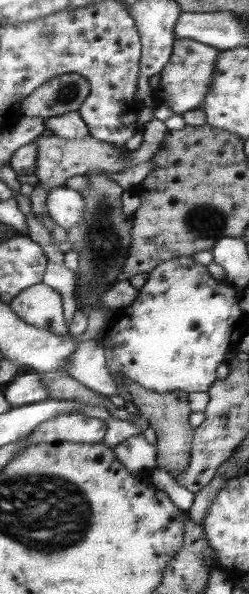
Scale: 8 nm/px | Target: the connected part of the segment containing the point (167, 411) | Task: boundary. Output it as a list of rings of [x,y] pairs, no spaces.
[[[127,379],[125,382],[131,395],[129,407],[140,412],[141,417],[146,419],[149,428],[156,434],[155,468],[163,469],[172,478],[178,478],[188,468],[192,435],[194,435],[194,429],[188,424],[188,414],[191,411],[188,407],[187,394],[179,391],[156,393],[140,387],[137,383],[131,383]]]

